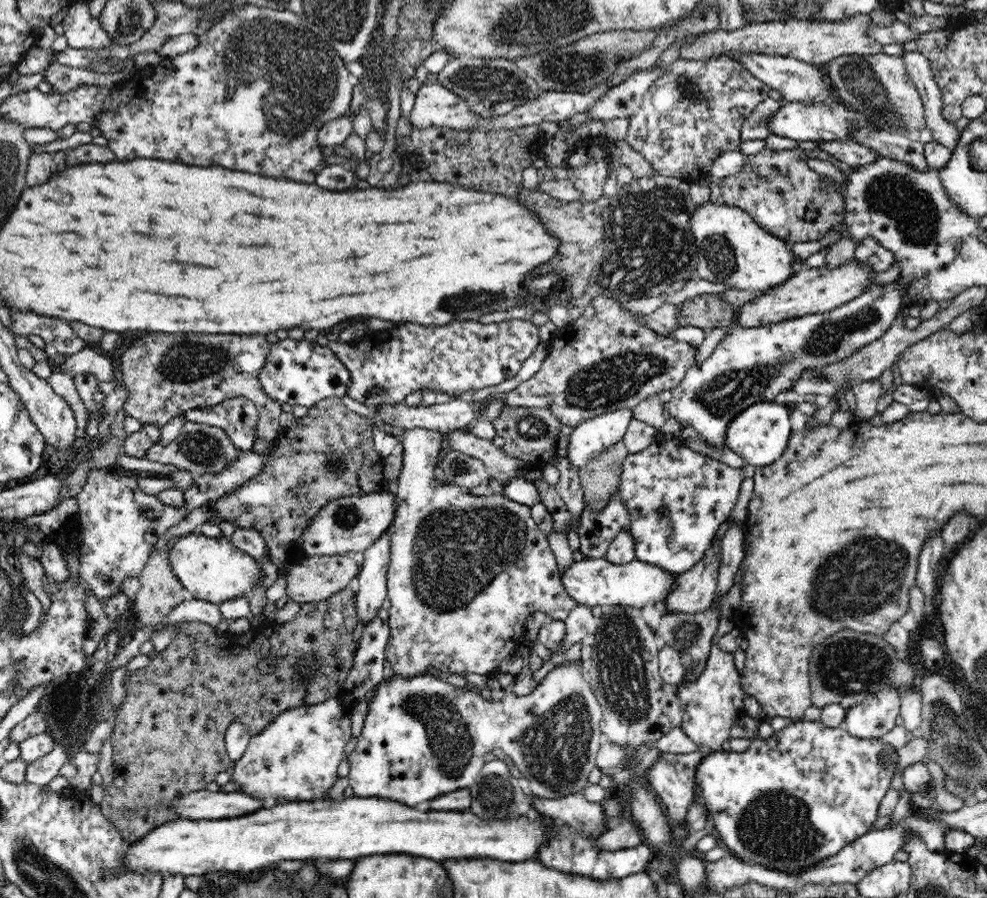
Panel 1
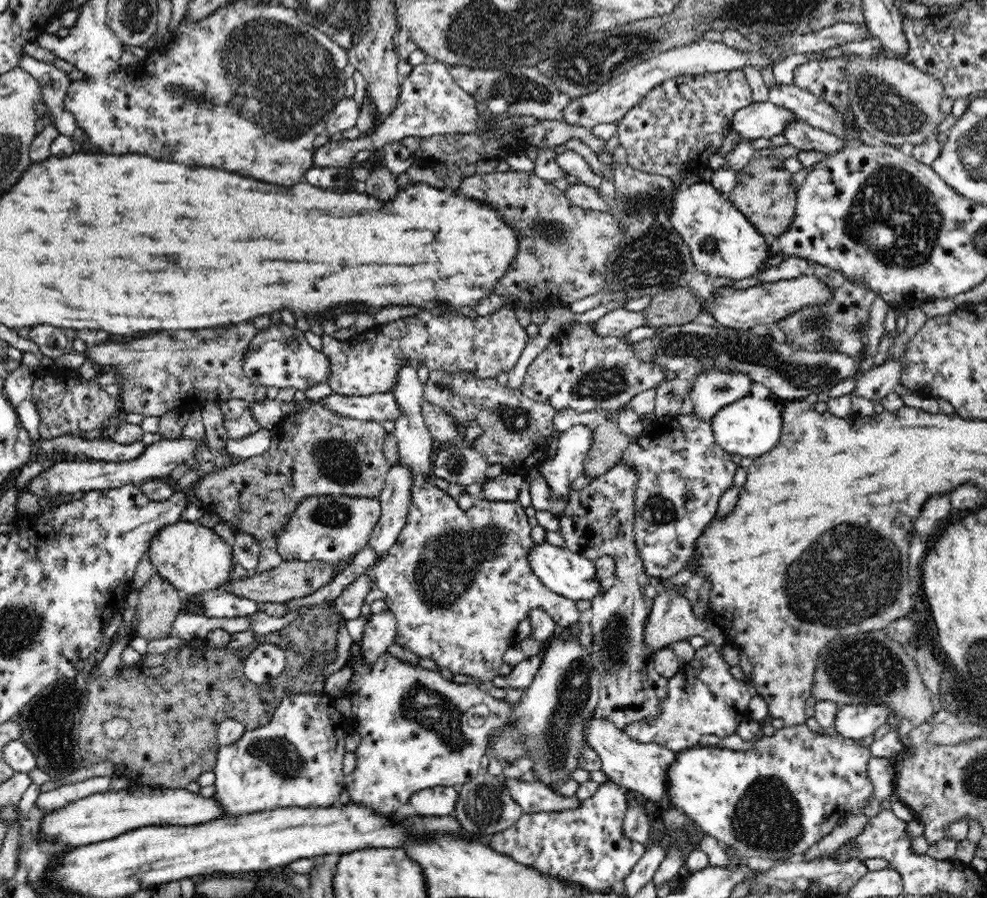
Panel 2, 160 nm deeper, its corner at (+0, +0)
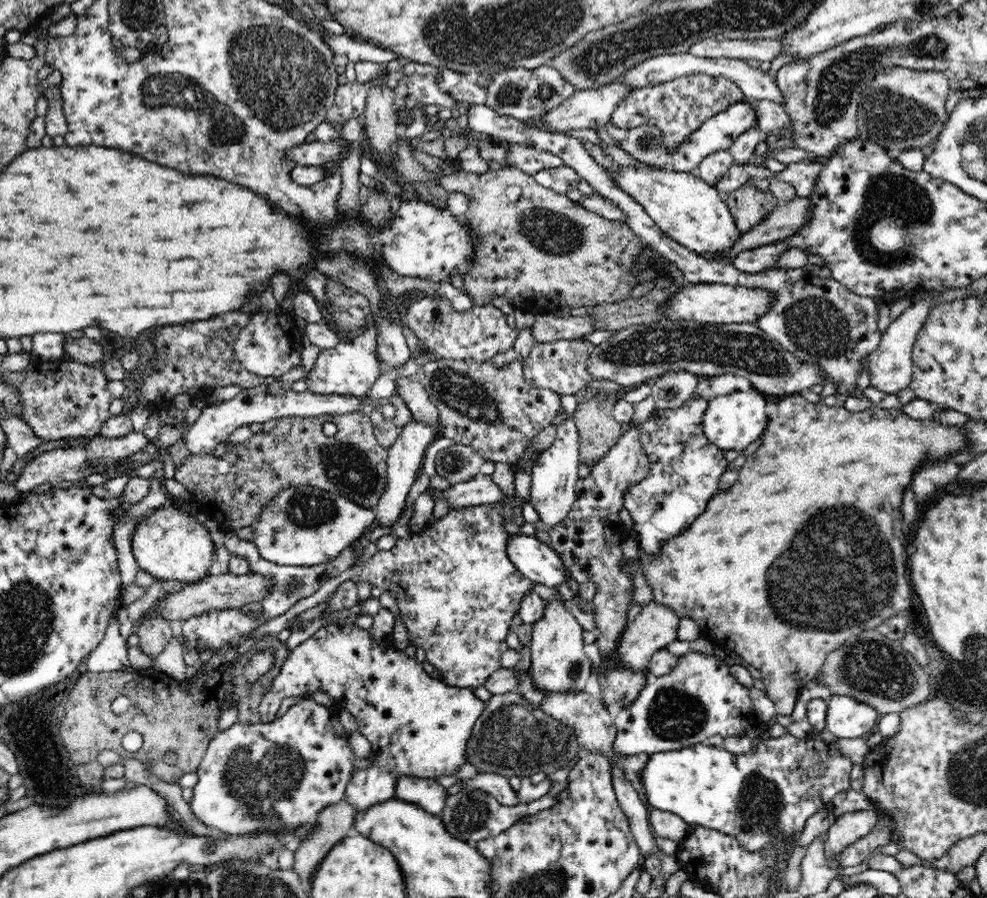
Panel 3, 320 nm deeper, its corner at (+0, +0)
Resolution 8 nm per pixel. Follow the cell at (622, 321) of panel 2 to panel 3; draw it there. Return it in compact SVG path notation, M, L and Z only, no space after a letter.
M540 313L535 316L532 336L537 343L552 343L558 340L583 339L596 329L596 321L590 316L556 316Z

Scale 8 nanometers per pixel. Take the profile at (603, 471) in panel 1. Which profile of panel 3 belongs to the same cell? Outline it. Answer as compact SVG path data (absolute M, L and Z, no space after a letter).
M603 391L588 395L576 406L573 422L580 436L579 457L594 466L614 448L624 432L613 416L616 396Z

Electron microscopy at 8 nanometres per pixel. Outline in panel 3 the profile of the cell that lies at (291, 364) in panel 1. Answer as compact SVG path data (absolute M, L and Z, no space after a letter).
M275 310L269 313L260 311L251 316L248 326L241 330L234 344L236 360L244 369L262 378L273 376L279 379L284 372L300 364L300 346L294 346L295 334L280 336L280 318L285 315L284 312L276 314Z

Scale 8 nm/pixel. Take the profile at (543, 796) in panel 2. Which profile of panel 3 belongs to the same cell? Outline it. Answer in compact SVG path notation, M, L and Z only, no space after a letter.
M477 773L472 779L468 779L466 790L482 790L494 797L502 806L517 806L519 803L518 792L514 792L506 777L493 773Z

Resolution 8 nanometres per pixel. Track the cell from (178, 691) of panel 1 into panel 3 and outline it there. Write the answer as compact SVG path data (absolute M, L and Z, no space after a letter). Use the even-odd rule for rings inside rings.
M268 635L252 645L252 650L246 654L246 658L252 658L254 654L267 650L275 658L269 671L259 678L257 684L246 680L242 660L226 663L213 671L200 672L190 680L186 679L186 685L154 667L128 666L124 670L101 673L86 671L68 694L65 715L59 726L63 745L77 766L92 764L101 750L108 749L117 752L123 760L140 760L163 782L178 784L182 776L200 768L208 743L217 734L219 716L224 710L230 710L230 703L239 700L238 722L251 725L260 721L262 695L273 686L273 680L290 652L284 643L276 636ZM122 695L131 700L131 705L125 713L116 715L110 710L110 704L116 696ZM131 730L140 732L143 737L143 744L136 752L126 751L122 747L122 738ZM168 752L178 755L176 765L168 766L164 762Z

